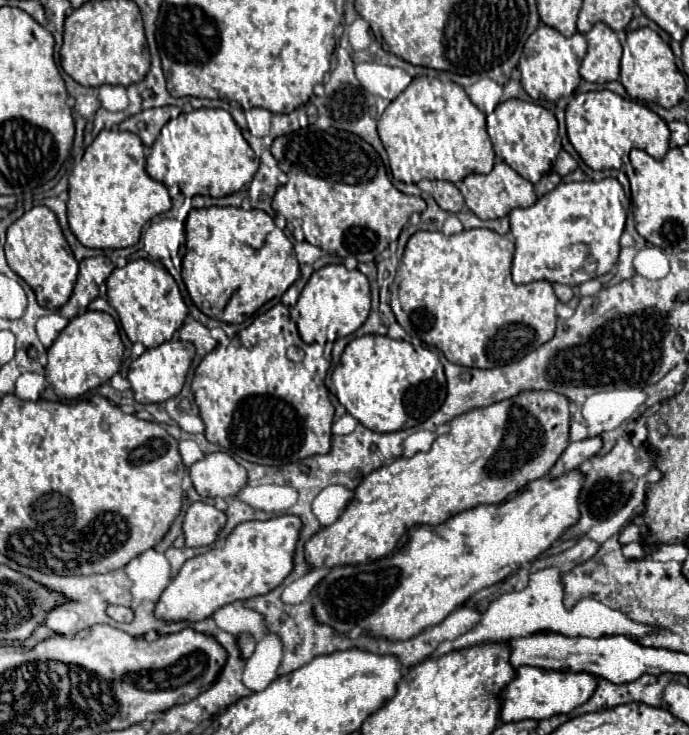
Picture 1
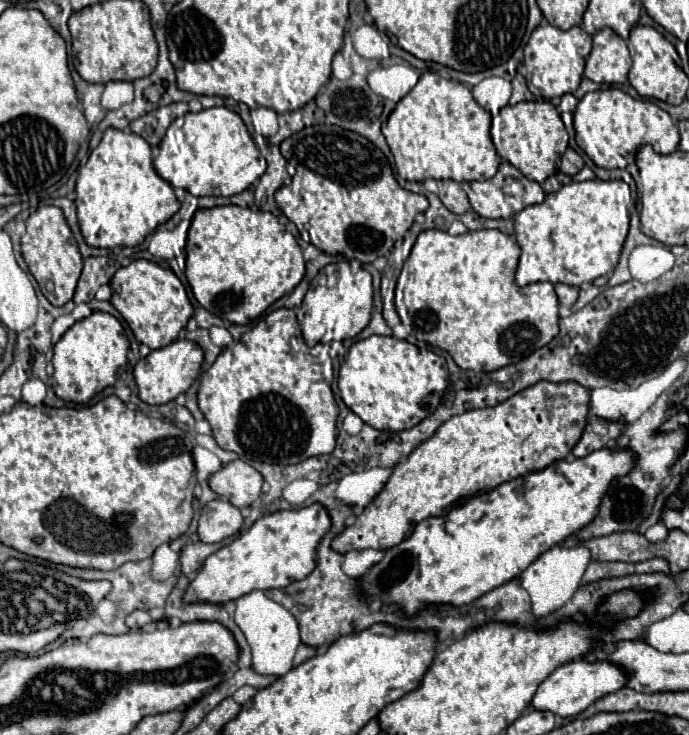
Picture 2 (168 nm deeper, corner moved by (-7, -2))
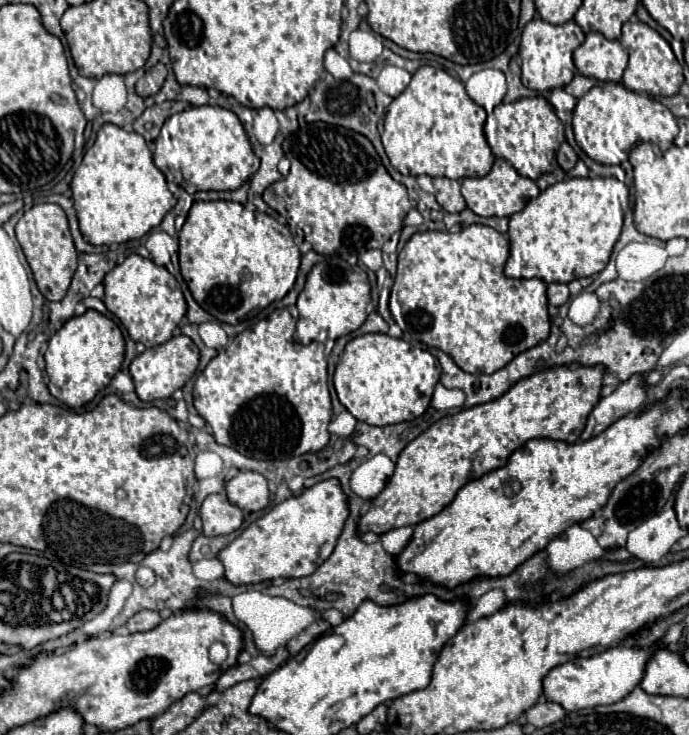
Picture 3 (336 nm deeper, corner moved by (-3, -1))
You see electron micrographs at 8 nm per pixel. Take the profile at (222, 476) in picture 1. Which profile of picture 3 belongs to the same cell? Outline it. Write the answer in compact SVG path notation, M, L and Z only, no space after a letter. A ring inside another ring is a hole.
M239 471L225 483L227 499L243 511L261 511L269 505L267 479L257 471Z

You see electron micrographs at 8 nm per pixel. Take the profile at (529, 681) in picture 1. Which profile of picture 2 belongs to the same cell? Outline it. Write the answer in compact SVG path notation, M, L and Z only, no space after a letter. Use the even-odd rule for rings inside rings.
M573 660L569 664L559 666L551 676L547 676L533 698L533 708L535 710L551 710L553 714L559 714L563 718L577 716L583 712L587 706L591 706L595 700L617 692L627 684L627 672L623 668L615 668L615 664L607 664L607 660Z

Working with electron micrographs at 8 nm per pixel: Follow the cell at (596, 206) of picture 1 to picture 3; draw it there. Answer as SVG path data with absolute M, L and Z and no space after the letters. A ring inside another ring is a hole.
M573 177L559 181L545 191L539 193L539 197L531 199L523 211L509 217L509 243L511 243L511 255L505 265L505 273L511 279L541 279L545 283L569 283L573 279L589 277L599 271L603 271L609 263L609 255L613 251L613 245L622 231L624 221L624 209L621 202L629 202L629 190L623 182L615 177Z

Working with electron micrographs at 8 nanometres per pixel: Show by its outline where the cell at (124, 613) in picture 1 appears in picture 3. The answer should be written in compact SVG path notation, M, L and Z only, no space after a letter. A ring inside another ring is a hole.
M139 611L127 621L127 629L131 633L135 633L135 631L149 631L151 627L155 627L159 623L161 623L161 617L159 617L157 611Z

